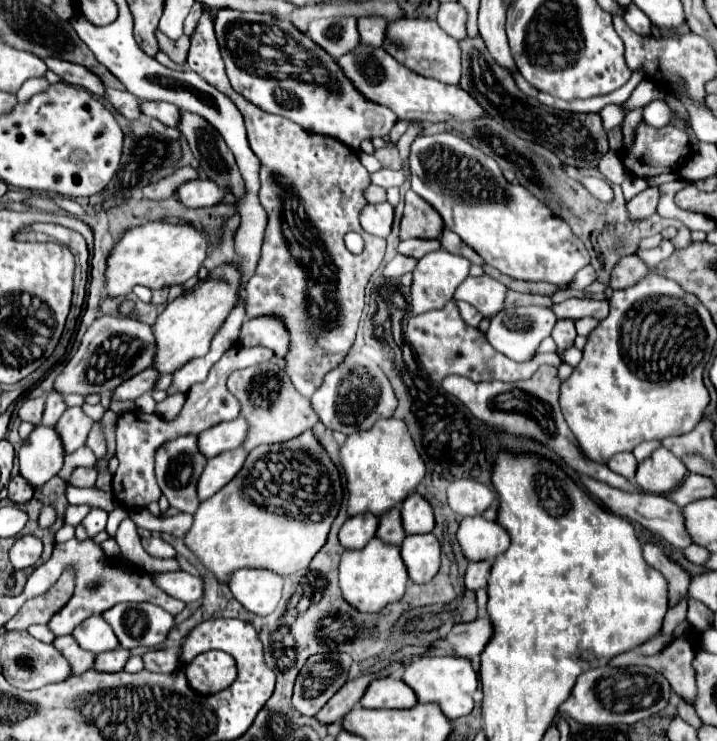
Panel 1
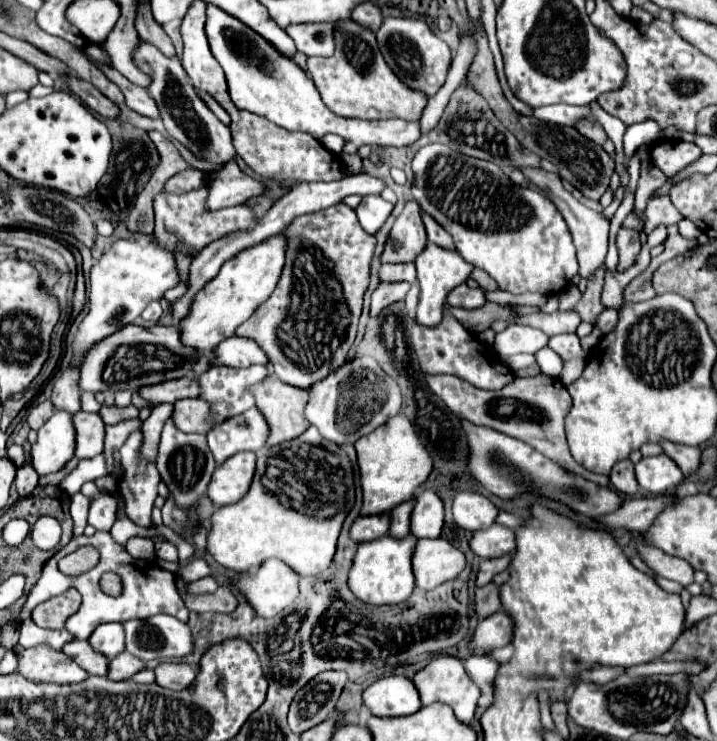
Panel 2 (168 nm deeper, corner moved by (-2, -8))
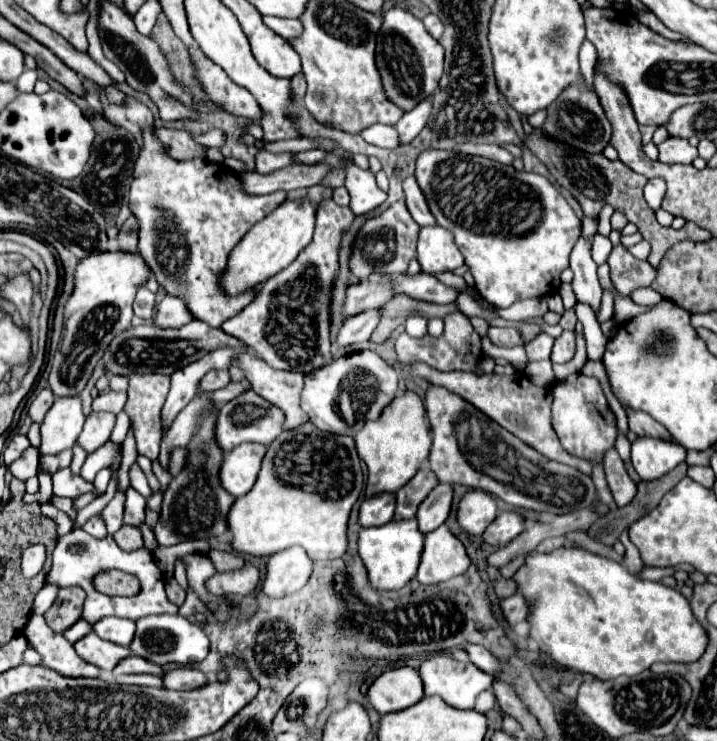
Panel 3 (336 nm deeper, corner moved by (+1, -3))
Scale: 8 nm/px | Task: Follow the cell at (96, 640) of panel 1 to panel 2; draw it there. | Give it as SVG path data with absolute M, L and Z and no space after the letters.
M103 623L89 637L91 645L107 657L115 657L125 649L125 631L121 623Z

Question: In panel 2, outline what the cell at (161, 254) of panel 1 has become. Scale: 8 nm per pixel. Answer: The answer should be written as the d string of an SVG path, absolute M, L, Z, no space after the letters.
M115 241L109 251L101 255L101 259L91 267L91 289L89 289L89 313L79 323L79 329L73 339L73 357L67 369L55 381L51 401L55 409L77 413L81 409L81 389L79 389L79 373L81 363L87 351L99 343L101 339L117 333L121 327L133 323L143 309L163 297L163 293L179 283L175 257L165 249L159 249L155 241L149 245L139 245L135 241Z

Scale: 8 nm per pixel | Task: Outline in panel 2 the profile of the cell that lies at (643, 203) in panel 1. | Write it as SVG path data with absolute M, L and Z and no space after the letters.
M619 229L617 233L617 249L619 249L619 263L617 271L625 271L631 265L635 265L635 259L641 251L641 241L639 241L639 231L633 229Z

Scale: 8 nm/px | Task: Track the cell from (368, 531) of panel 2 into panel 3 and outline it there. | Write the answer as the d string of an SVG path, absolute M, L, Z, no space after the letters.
M380 494L380 496L372 496L372 498L364 500L360 506L358 524L362 528L388 524L394 516L394 504L396 504L394 494Z

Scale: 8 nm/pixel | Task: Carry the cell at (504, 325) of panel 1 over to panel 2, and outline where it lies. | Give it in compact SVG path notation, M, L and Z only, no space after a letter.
M509 325L505 331L497 333L495 337L495 349L501 355L517 355L517 353L537 353L547 345L549 337L535 329L525 325Z

